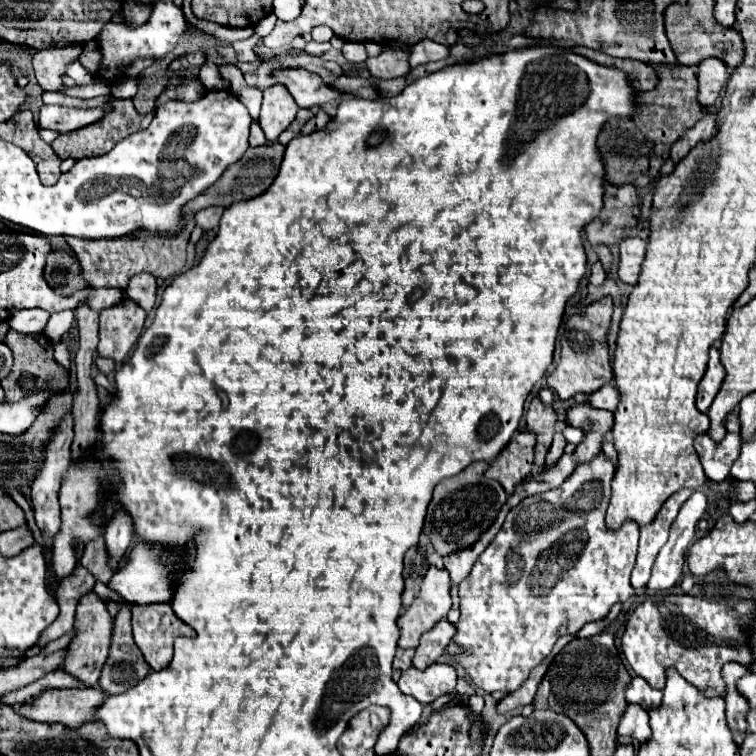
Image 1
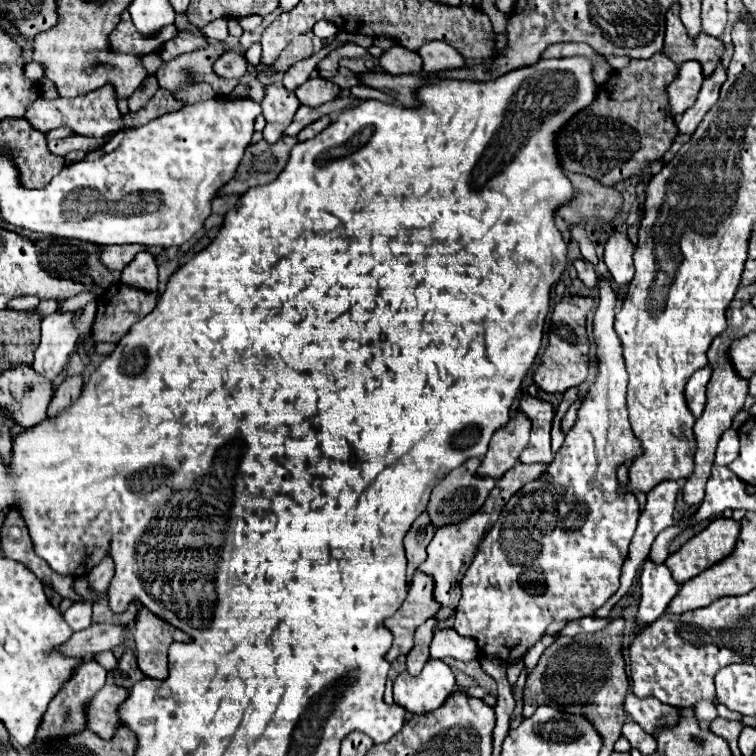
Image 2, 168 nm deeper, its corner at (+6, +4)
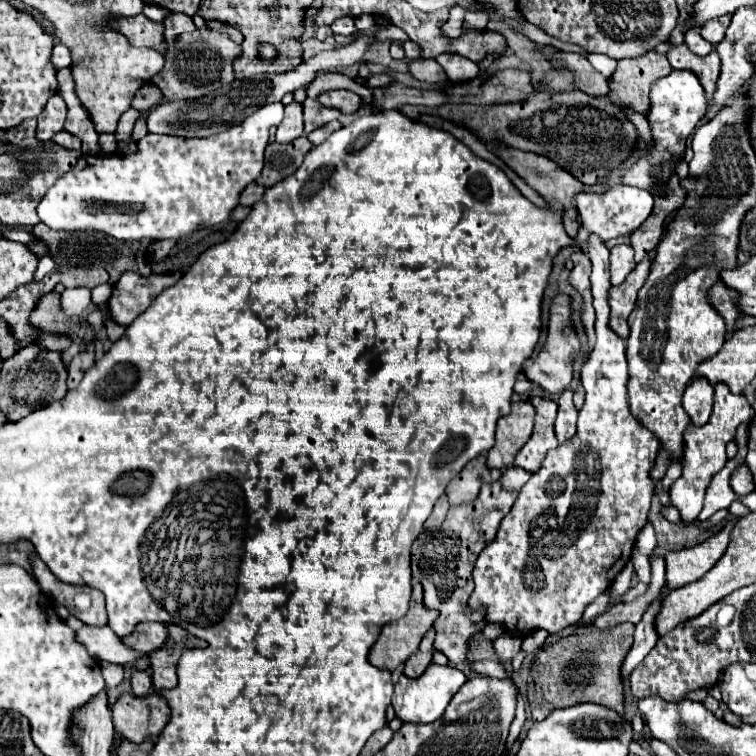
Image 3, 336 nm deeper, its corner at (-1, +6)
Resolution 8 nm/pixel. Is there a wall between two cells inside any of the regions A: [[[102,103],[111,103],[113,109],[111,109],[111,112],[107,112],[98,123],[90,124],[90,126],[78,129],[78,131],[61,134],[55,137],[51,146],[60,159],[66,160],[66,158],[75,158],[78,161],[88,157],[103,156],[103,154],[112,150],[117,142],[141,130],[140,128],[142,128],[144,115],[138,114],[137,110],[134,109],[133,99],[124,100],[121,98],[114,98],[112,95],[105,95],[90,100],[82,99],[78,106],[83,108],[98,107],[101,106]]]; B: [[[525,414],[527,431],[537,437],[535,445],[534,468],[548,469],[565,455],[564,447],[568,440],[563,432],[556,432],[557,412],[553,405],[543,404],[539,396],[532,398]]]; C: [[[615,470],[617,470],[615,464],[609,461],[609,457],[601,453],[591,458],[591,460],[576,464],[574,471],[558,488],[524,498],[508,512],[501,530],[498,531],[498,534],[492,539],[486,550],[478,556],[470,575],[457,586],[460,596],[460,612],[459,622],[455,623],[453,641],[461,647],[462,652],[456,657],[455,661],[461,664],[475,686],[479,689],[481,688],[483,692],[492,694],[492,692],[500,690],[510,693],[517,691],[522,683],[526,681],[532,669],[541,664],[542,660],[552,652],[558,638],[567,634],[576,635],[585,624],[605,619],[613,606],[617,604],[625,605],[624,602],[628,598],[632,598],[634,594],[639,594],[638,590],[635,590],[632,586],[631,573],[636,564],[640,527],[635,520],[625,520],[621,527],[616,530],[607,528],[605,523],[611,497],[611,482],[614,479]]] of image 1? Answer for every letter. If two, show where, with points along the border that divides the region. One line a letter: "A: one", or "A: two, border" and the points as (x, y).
A: one
B: two, border (556, 432), (553, 435), (545, 457), (545, 468)
C: one

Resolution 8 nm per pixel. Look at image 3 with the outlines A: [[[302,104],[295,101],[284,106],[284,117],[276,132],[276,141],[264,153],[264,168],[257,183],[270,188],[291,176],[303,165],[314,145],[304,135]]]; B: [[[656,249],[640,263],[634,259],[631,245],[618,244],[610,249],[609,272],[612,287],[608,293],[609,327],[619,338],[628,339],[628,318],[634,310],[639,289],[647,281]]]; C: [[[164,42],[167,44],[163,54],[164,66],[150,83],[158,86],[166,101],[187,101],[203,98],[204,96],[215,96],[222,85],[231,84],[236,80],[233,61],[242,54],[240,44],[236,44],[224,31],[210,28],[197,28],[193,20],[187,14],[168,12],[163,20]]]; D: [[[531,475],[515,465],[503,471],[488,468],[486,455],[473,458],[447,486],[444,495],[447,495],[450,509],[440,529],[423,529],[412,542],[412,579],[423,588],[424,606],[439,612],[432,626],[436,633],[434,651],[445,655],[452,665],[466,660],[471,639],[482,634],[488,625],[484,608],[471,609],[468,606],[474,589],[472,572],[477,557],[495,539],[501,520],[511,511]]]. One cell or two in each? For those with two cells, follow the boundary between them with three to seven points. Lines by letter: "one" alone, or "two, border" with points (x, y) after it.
A: two, border (304, 135), (286, 143), (275, 141)
B: two, border (636, 263), (624, 277), (623, 281), (612, 286)
C: two, border (195, 26), (191, 30), (182, 32), (167, 45)
D: two, border (503, 471), (494, 481), (485, 482), (473, 500), (450, 507)

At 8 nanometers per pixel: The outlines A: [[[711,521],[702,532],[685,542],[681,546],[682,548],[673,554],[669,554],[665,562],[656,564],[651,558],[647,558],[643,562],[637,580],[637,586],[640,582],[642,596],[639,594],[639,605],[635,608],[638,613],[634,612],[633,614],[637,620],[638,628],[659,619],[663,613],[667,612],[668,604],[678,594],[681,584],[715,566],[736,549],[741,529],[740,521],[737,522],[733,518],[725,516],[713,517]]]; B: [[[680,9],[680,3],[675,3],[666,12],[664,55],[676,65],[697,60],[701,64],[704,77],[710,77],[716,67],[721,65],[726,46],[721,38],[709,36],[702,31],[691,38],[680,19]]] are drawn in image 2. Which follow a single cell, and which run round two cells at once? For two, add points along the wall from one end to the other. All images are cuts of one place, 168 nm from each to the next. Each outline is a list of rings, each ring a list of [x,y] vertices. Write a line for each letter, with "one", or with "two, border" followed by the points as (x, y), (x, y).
A: two, border (665, 562), (671, 576), (680, 585)
B: one

